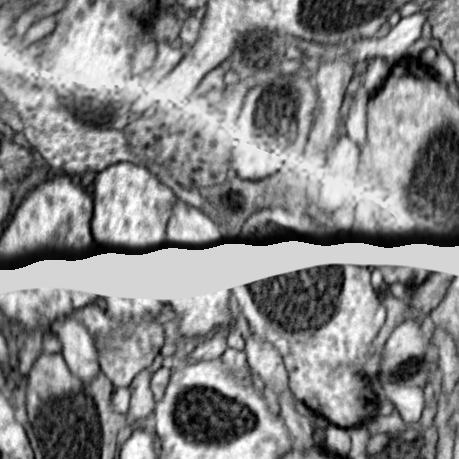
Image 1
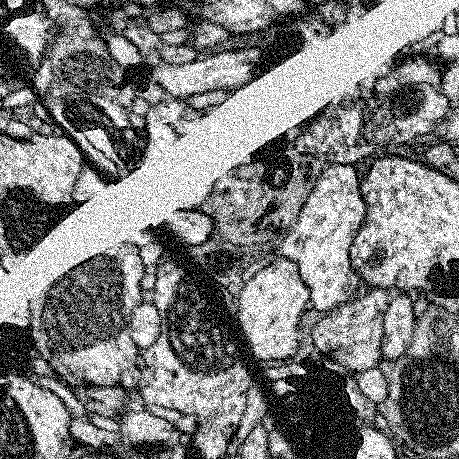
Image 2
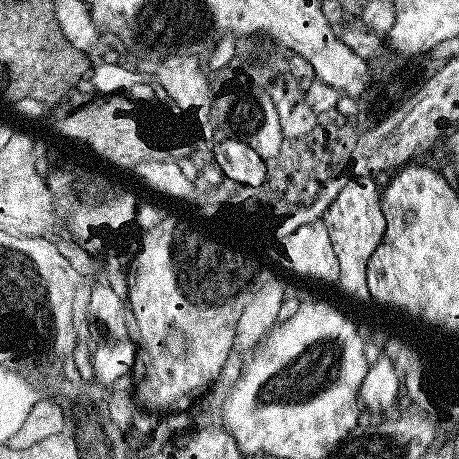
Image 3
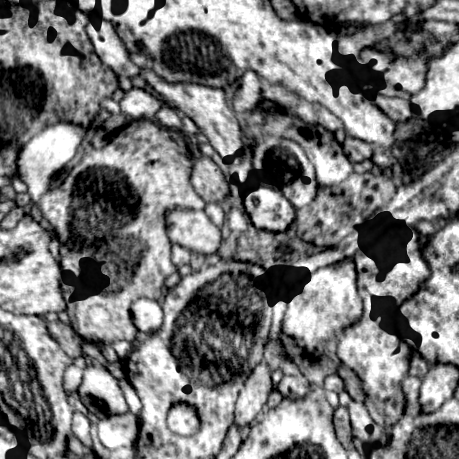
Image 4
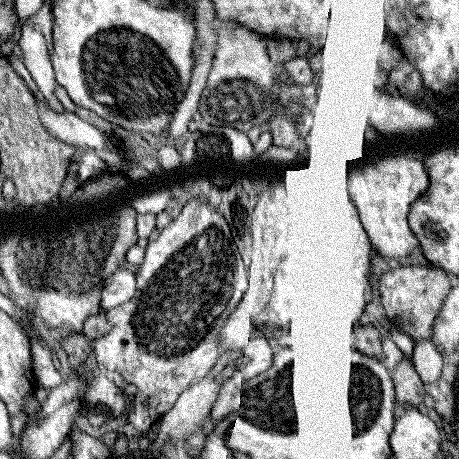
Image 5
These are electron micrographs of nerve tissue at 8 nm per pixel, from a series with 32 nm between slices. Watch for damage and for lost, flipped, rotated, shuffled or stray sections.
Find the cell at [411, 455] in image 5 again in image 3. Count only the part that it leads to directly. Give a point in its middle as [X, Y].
[379, 386]

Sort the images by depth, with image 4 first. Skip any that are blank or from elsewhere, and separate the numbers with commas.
4, 3, 1, 2, 5

